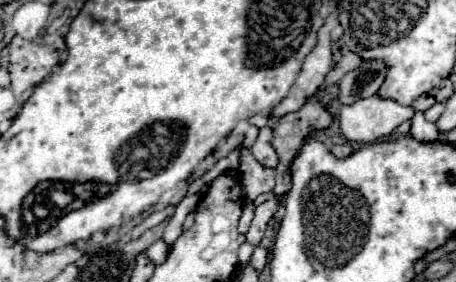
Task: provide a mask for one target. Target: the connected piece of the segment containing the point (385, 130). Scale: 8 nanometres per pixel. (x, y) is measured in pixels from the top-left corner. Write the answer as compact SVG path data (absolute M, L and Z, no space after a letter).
M374 94L370 98L360 98L354 104L342 106L338 124L346 140L366 144L390 136L402 122L410 120L412 116L412 106L404 106L396 100Z

